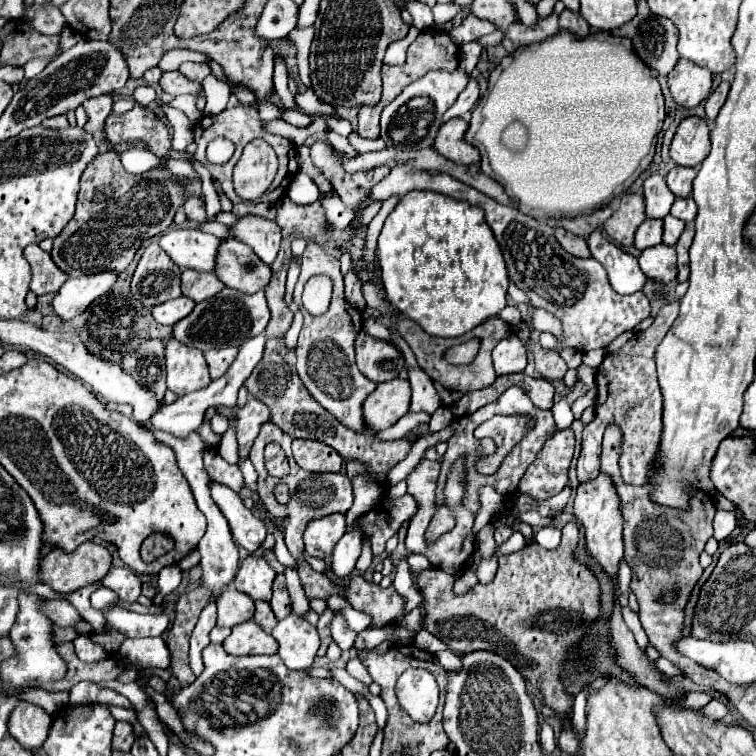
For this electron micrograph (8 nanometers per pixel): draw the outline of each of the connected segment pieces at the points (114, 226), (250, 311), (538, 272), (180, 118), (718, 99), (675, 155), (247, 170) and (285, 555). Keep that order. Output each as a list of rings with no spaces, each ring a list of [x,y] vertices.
[[[98,154],[84,170],[74,218],[54,238],[52,260],[68,276],[96,272],[124,272],[140,244],[164,232],[176,210],[184,204],[184,186],[168,170],[148,170],[146,174],[128,174],[118,154]]]
[[[224,288],[212,300],[196,304],[194,310],[174,326],[172,336],[176,336],[176,340],[180,340],[182,344],[202,348],[202,352],[226,346],[238,348],[244,340],[258,336],[266,328],[268,320],[270,320],[270,310],[262,290],[256,294],[240,294],[238,290]]]
[[[410,164],[394,166],[390,174],[380,184],[376,184],[356,208],[348,208],[338,200],[336,194],[328,194],[320,200],[326,210],[328,230],[344,230],[354,220],[354,216],[372,202],[384,202],[390,196],[404,196],[410,190],[440,192],[456,200],[466,200],[484,210],[486,222],[502,248],[508,274],[512,276],[516,286],[526,292],[532,306],[544,308],[562,320],[564,342],[558,342],[558,350],[574,348],[578,352],[588,352],[594,348],[606,348],[618,334],[632,330],[636,324],[650,316],[650,302],[642,292],[636,292],[632,296],[620,296],[618,292],[614,292],[608,282],[606,270],[594,258],[576,258],[564,252],[564,248],[558,244],[554,232],[550,232],[550,226],[544,220],[532,220],[532,216],[524,216],[518,210],[510,210],[508,206],[494,202],[492,198],[484,196],[472,186],[454,180],[448,174],[429,174],[424,170],[416,170]]]
[[[158,102],[158,108],[166,114],[172,126],[172,148],[176,152],[186,152],[186,146],[192,142],[192,122],[180,110],[168,108],[162,102]]]
[[[720,82],[720,86],[708,96],[708,100],[706,100],[706,118],[710,122],[718,116],[720,108],[724,106],[726,96],[728,96],[728,90],[730,90],[730,82]]]
[[[684,118],[670,144],[670,158],[678,166],[698,168],[710,152],[710,130],[704,118]]]
[[[252,140],[234,168],[234,190],[242,200],[256,200],[268,190],[274,176],[276,152],[266,140]]]
[[[272,524],[272,532],[274,532],[274,536],[276,536],[276,558],[278,558],[278,562],[296,570],[296,568],[298,568],[298,562],[296,562],[296,560],[290,556],[290,552],[286,550],[284,538],[282,538],[282,534],[276,530],[276,526],[274,526],[274,524]]]

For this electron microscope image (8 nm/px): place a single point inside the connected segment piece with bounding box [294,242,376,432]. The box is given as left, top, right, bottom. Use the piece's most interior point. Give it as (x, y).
(325, 349)

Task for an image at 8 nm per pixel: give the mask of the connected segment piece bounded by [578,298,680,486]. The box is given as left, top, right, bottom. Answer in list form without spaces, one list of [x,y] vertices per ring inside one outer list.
[[[674,298],[670,304],[664,304],[660,308],[660,312],[654,318],[654,324],[644,330],[644,332],[636,332],[618,352],[610,352],[604,356],[602,364],[598,366],[596,372],[596,386],[598,386],[598,394],[596,394],[596,416],[590,424],[584,426],[584,434],[582,434],[582,452],[578,458],[578,482],[588,482],[594,480],[598,476],[598,466],[600,466],[600,446],[602,446],[602,434],[606,430],[608,424],[616,424],[622,430],[622,448],[620,448],[620,472],[626,484],[634,484],[634,486],[644,486],[646,484],[646,476],[650,470],[652,460],[656,458],[658,452],[658,444],[660,444],[660,434],[662,434],[662,394],[660,394],[660,386],[658,386],[658,378],[656,378],[656,364],[654,364],[654,352],[656,346],[662,342],[662,338],[666,336],[666,332],[670,330],[672,322],[676,320],[680,310],[680,300]]]

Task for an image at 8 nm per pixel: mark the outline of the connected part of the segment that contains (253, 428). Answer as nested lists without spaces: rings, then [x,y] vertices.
[[[248,396],[246,404],[242,408],[220,408],[220,412],[230,420],[236,416],[236,440],[238,440],[238,456],[240,460],[248,458],[248,452],[260,432],[260,428],[270,422],[268,406],[254,396]]]

